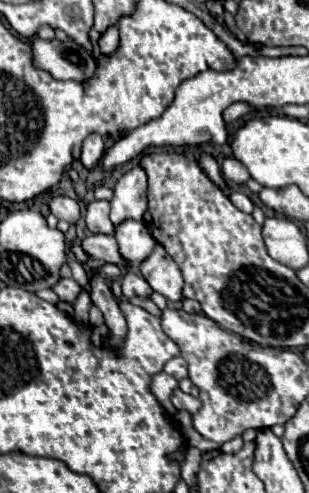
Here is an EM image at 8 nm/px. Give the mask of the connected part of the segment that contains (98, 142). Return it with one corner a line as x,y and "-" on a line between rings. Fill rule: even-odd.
90,134
82,146
82,158
80,158
82,164
88,170
92,170
98,164
98,160
102,158
102,154
104,154
104,138
98,134

